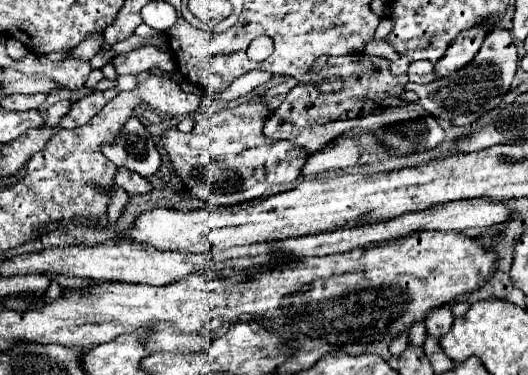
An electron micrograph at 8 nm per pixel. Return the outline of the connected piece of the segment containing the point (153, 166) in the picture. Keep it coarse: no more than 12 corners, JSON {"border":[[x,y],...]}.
{"border":[[138,117],[100,147],[116,167],[150,177],[160,153]]}

